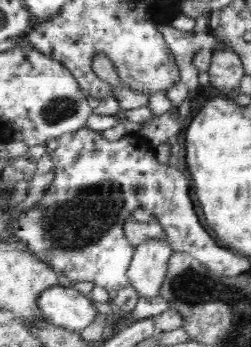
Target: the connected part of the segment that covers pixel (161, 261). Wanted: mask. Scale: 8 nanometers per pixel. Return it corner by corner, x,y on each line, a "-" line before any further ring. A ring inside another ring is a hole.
150,239
135,247
127,277
140,298
160,297
173,252
167,240

